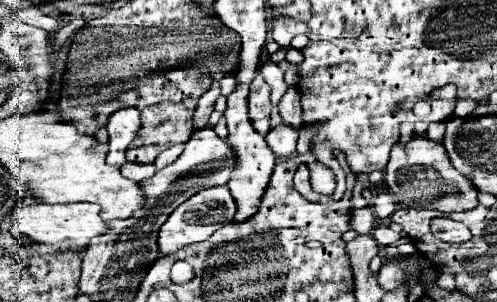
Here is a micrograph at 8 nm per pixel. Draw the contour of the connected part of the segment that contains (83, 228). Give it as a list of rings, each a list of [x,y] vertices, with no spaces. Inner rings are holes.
[[[18,202],[12,210],[12,236],[20,240],[22,236],[28,236],[32,242],[38,244],[50,244],[50,246],[60,246],[62,242],[70,240],[74,242],[80,252],[86,250],[86,244],[90,238],[98,236],[100,232],[106,230],[104,220],[100,218],[100,208],[90,202],[74,202],[74,204],[42,204],[42,202]]]

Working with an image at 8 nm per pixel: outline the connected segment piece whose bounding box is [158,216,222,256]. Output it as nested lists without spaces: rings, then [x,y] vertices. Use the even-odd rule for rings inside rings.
[[[168,216],[168,220],[162,224],[160,232],[158,232],[158,248],[164,256],[178,252],[180,248],[194,244],[194,242],[202,242],[208,240],[222,224],[210,224],[210,226],[194,226],[188,222],[174,222],[172,216]]]

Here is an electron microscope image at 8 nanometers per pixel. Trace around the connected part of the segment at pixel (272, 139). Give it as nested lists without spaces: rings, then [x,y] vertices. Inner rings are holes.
[[[280,124],[278,128],[274,128],[266,134],[266,144],[276,154],[276,158],[292,156],[296,152],[296,140],[298,140],[296,128],[290,128],[284,124]]]

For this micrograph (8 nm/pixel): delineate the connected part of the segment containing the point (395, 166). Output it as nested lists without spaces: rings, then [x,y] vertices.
[[[424,136],[412,138],[408,144],[394,144],[390,162],[386,166],[384,182],[390,192],[394,194],[406,194],[414,202],[426,202],[426,200],[448,200],[456,202],[456,206],[440,206],[440,212],[464,212],[478,206],[476,190],[474,186],[458,174],[456,168],[452,168],[450,158],[446,156],[446,150],[442,144],[436,144]]]

